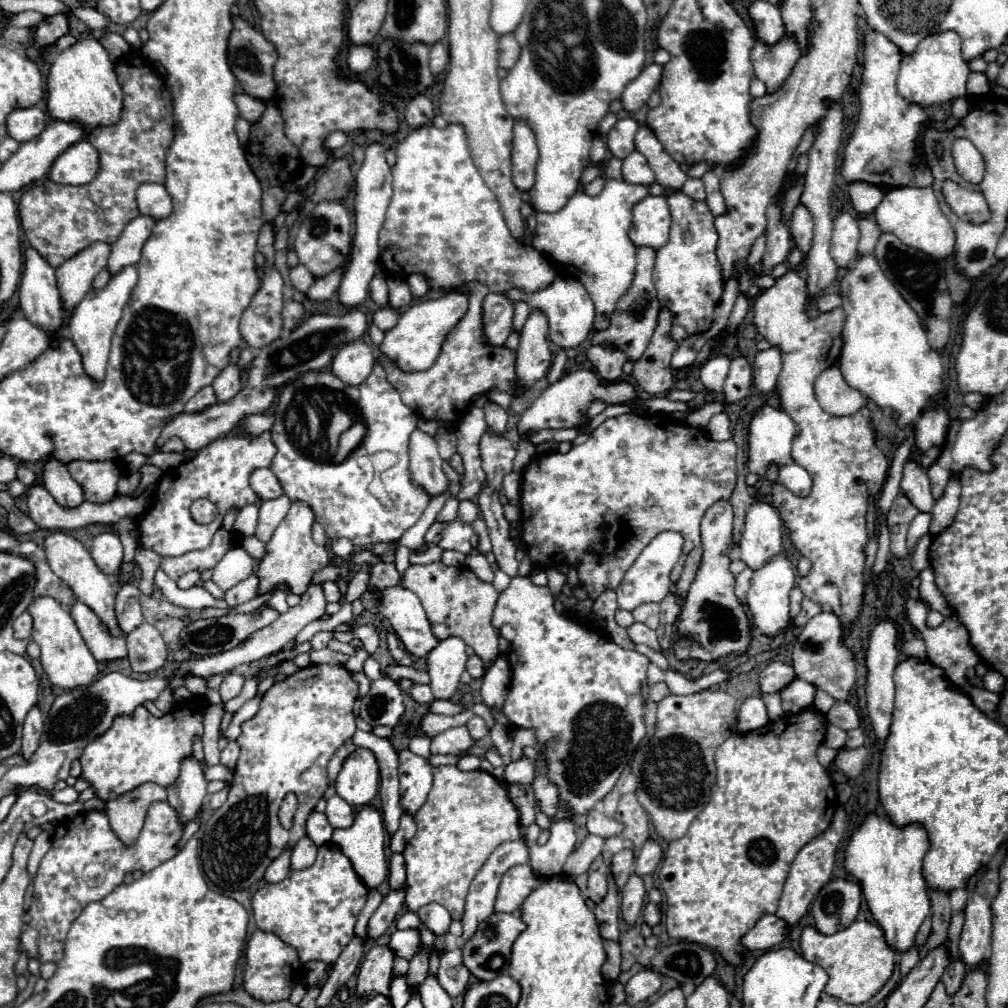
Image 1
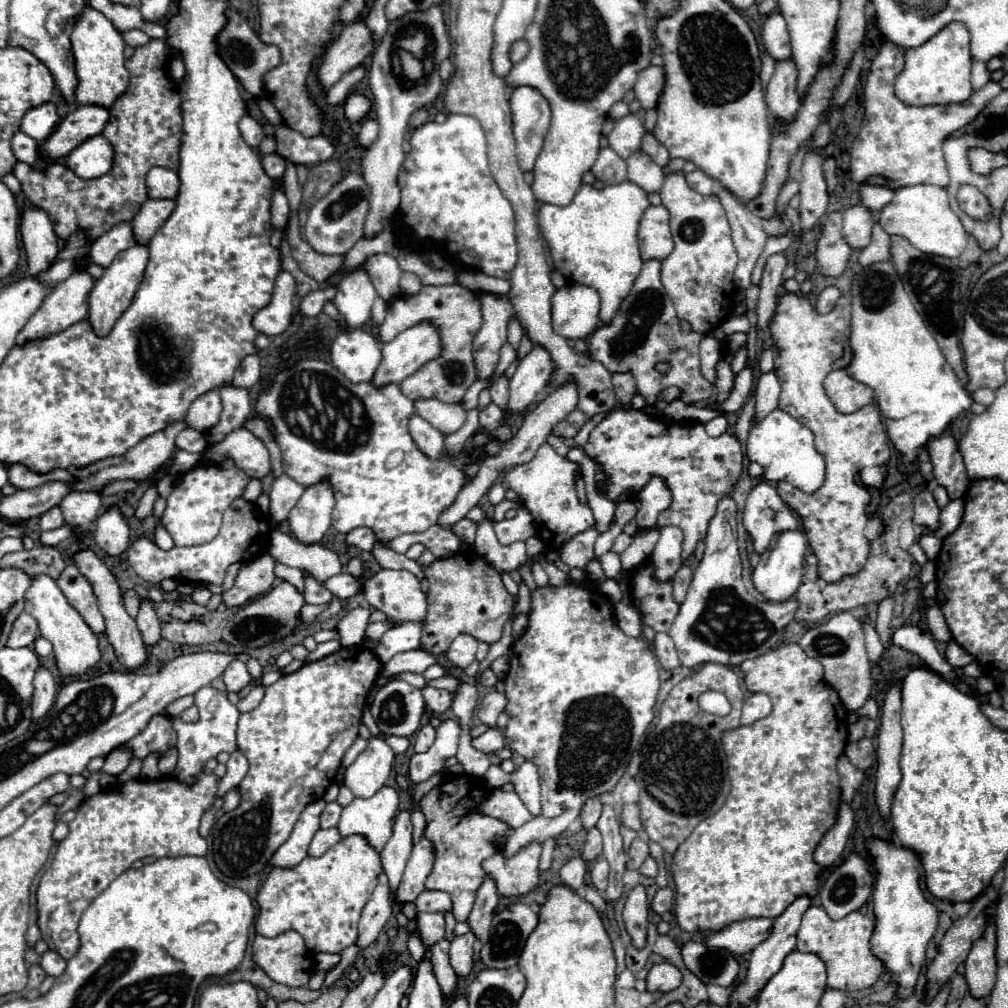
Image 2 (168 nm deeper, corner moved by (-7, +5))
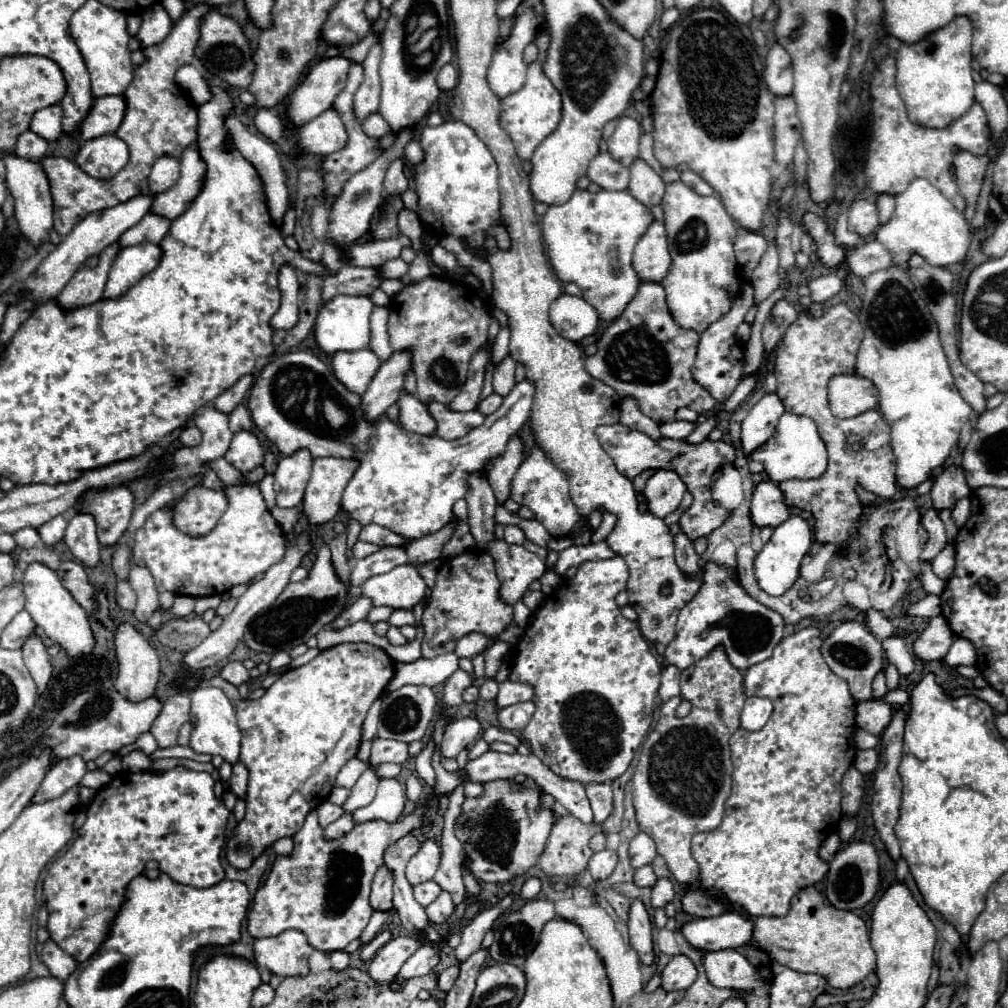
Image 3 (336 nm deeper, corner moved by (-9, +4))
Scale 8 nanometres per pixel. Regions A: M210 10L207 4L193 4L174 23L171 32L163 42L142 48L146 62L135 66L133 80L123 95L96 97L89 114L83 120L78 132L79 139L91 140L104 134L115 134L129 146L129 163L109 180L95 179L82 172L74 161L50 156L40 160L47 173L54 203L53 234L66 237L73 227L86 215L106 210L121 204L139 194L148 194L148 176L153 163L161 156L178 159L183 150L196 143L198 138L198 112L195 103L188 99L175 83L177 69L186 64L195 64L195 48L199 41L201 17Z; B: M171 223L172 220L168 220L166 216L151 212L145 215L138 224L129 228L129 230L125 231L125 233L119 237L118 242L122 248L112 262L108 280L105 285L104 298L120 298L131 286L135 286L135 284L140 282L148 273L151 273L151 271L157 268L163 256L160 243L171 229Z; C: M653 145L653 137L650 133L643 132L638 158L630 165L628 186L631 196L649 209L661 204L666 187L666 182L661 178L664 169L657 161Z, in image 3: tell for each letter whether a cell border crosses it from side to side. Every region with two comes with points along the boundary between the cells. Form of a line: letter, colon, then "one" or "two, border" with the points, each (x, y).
A: two, border (123, 95), (126, 104), (124, 117), (118, 128), (113, 132)
B: two, border (159, 244), (153, 241), (141, 241), (122, 247)
C: two, border (638, 158), (648, 163), (660, 175)

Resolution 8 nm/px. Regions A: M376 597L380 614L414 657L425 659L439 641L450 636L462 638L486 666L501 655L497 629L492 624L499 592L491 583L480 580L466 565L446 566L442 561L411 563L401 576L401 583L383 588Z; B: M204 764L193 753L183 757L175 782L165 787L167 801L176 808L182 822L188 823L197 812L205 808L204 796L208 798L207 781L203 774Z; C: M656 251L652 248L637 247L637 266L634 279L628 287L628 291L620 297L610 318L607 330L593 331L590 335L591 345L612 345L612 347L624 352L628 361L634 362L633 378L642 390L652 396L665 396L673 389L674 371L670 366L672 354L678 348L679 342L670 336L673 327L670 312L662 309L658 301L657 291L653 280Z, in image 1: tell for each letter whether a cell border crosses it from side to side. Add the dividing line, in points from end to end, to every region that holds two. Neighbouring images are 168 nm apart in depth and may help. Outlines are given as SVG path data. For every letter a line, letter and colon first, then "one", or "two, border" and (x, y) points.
A: two, border (401, 582), (419, 599), (431, 626), (431, 631), (439, 640)
B: one
C: two, border (661, 308), (657, 315), (656, 329), (650, 338), (647, 348), (640, 358), (634, 362)

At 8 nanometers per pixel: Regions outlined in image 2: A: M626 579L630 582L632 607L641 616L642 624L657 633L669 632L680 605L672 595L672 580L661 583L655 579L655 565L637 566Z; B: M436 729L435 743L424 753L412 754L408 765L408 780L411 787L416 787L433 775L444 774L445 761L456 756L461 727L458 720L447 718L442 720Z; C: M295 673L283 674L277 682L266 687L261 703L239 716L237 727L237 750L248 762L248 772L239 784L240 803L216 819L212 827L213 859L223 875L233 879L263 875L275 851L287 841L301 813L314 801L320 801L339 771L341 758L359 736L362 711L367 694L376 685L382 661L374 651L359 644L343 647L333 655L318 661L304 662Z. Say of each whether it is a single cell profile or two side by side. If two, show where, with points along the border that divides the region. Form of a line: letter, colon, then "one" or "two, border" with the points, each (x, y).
A: one
B: one
C: one

